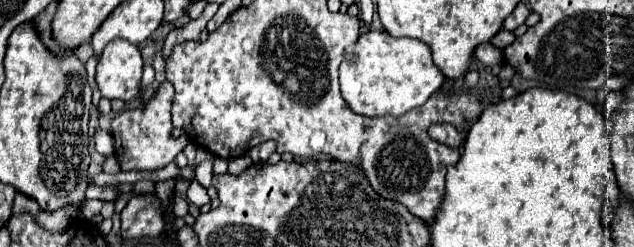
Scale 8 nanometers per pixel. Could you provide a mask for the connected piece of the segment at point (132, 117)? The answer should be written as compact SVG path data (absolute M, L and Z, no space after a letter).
M166 81L158 87L156 95L140 109L122 111L112 121L114 135L114 153L120 161L122 171L156 171L166 167L176 159L176 155L186 147L188 137L172 137L172 119L170 107L174 99L174 87Z

